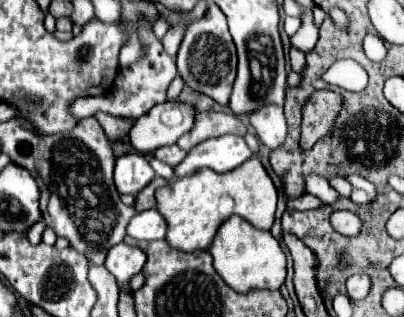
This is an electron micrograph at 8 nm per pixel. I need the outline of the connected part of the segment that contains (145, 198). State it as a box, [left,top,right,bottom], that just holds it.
[135,178,167,212]

